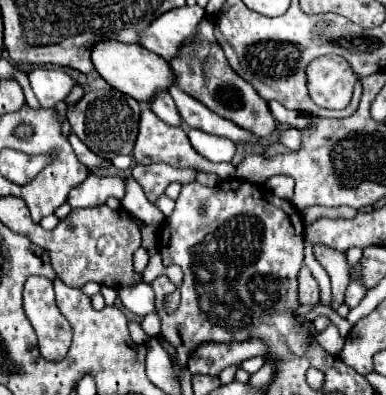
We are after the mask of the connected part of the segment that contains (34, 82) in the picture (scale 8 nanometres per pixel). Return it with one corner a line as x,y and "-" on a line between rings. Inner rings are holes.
33,68
29,72
31,88
43,108
53,108
59,102
65,102
65,96
69,96
69,88
77,84
73,76
69,76
61,68

